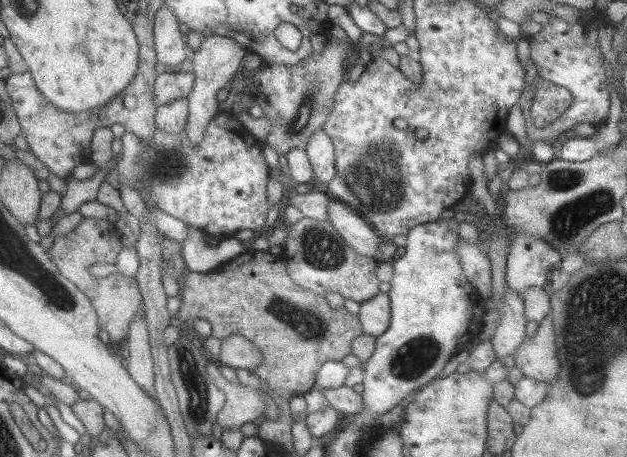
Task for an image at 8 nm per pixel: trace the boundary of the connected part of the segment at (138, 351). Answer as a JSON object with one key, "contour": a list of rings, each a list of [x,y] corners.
{"contour":[[[144,309],[144,314],[139,316],[136,314],[130,322],[130,331],[126,340],[126,347],[130,351],[130,357],[127,359],[127,369],[130,378],[134,380],[138,387],[148,393],[148,396],[159,404],[156,397],[155,373],[153,369],[153,358],[149,343],[149,332],[147,328],[147,319]]]}

